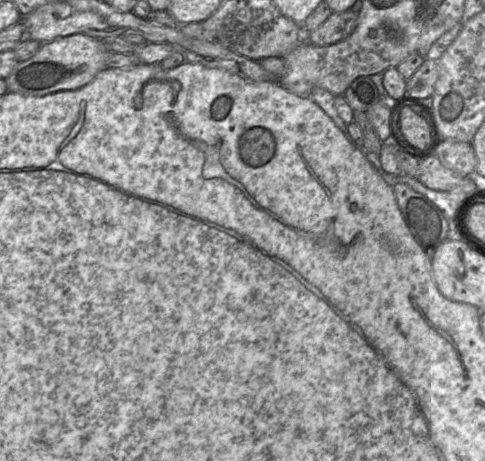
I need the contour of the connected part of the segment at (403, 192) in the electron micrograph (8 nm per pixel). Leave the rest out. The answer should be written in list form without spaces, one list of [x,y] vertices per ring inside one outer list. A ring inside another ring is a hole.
[[[397,183],[392,188],[414,239],[427,253],[433,254],[448,238],[448,220],[435,203],[407,184]]]

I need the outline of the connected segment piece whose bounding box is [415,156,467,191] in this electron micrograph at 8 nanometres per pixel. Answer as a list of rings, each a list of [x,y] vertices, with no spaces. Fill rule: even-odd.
[[[436,156],[426,157],[426,158],[423,158],[421,160],[418,160],[418,161],[419,161],[419,170],[418,170],[415,178],[417,178],[426,187],[428,187],[430,189],[433,189],[433,190],[437,190],[437,191],[452,190],[453,188],[455,188],[461,182],[461,180],[463,178],[467,177],[467,176],[460,176],[456,172],[454,172],[451,169],[445,167]]]

